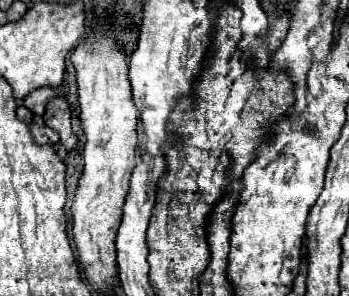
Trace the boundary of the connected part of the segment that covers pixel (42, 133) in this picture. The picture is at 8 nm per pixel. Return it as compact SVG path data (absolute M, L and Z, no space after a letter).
M32 122L30 132L32 132L36 144L56 144L58 142L58 132L50 130L48 126L38 126L36 122Z

